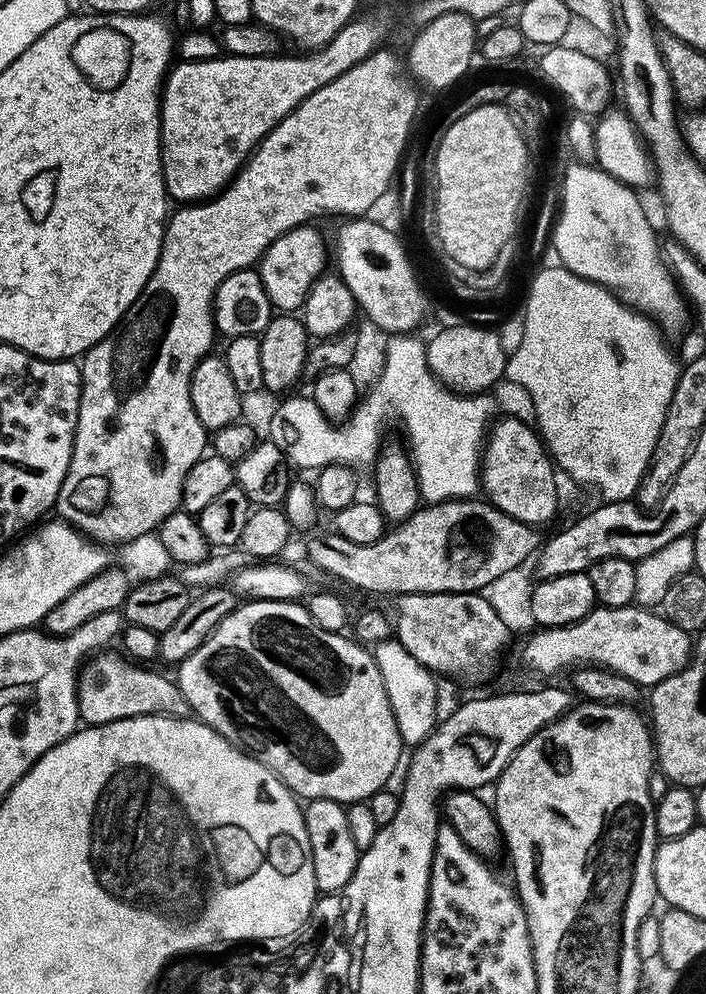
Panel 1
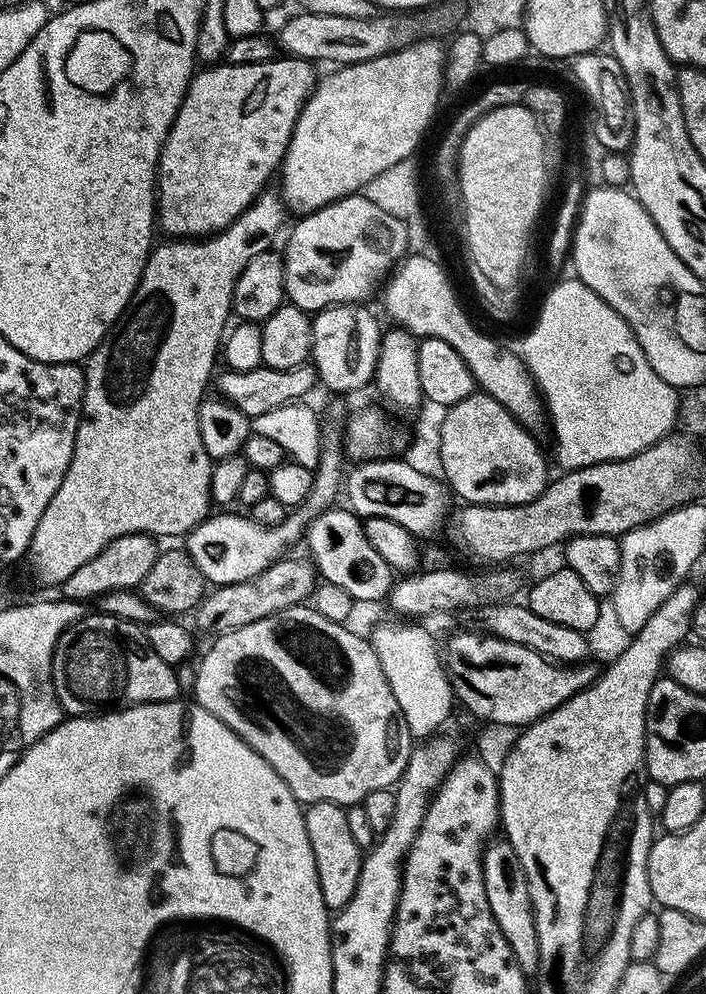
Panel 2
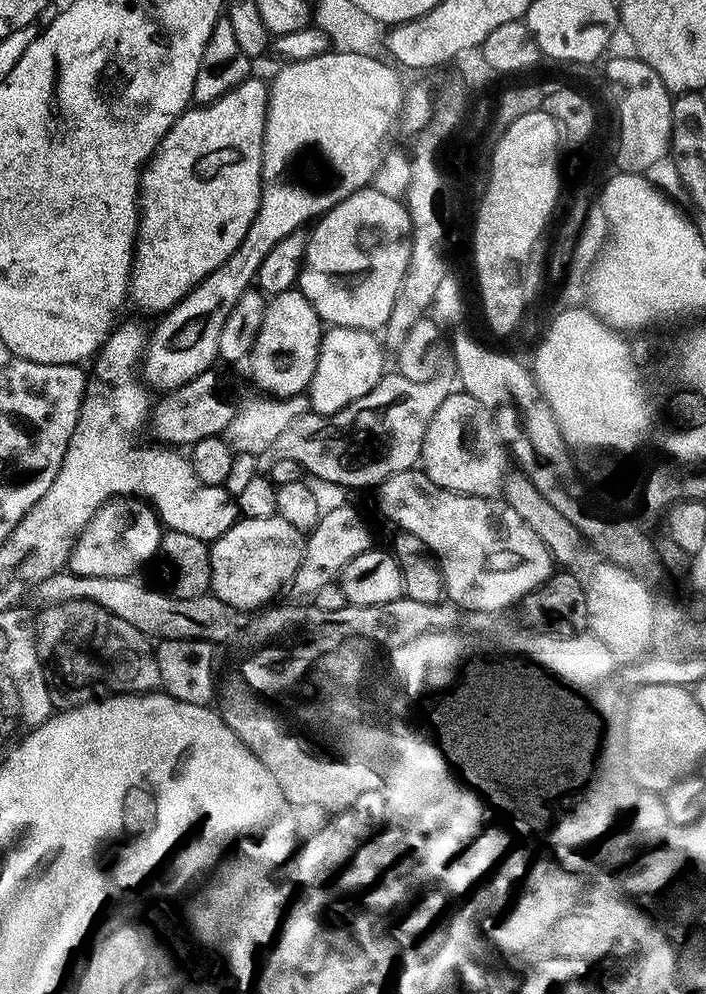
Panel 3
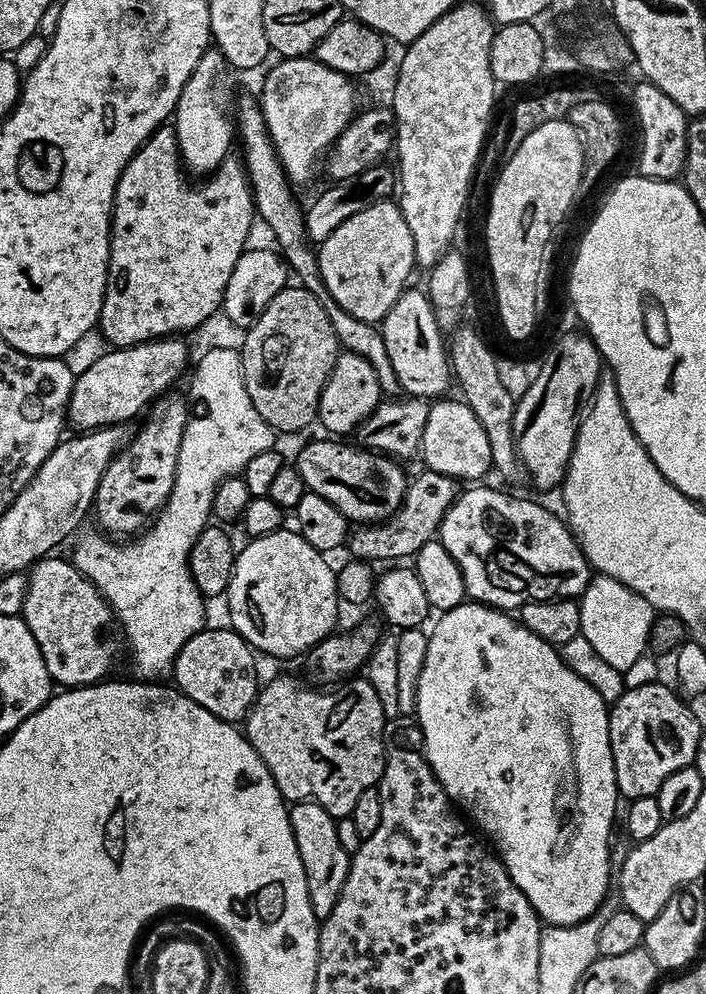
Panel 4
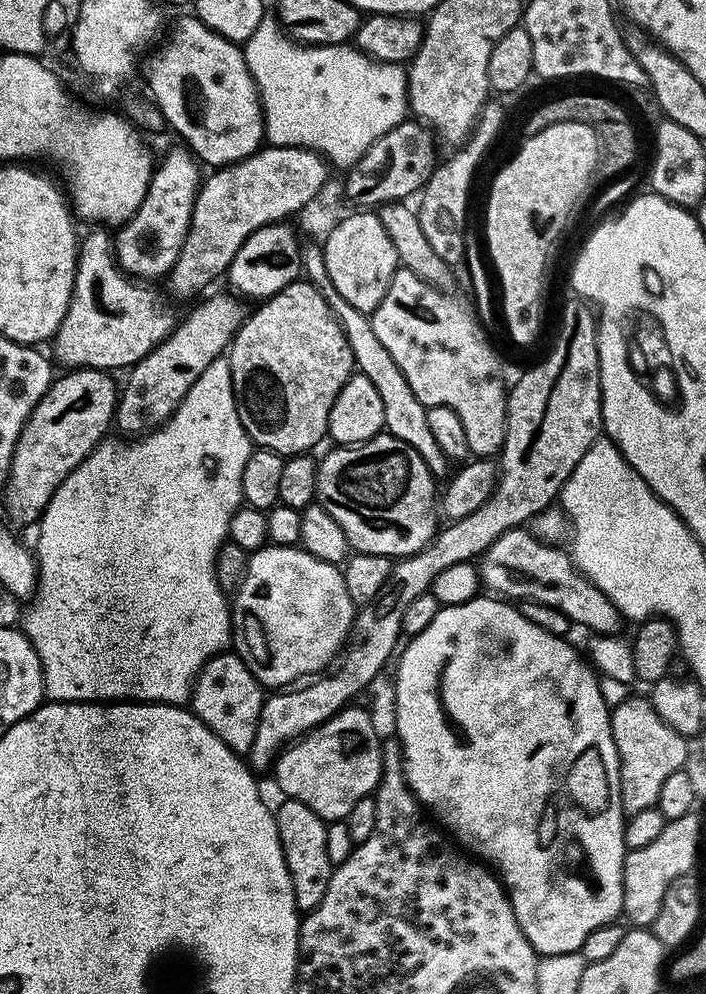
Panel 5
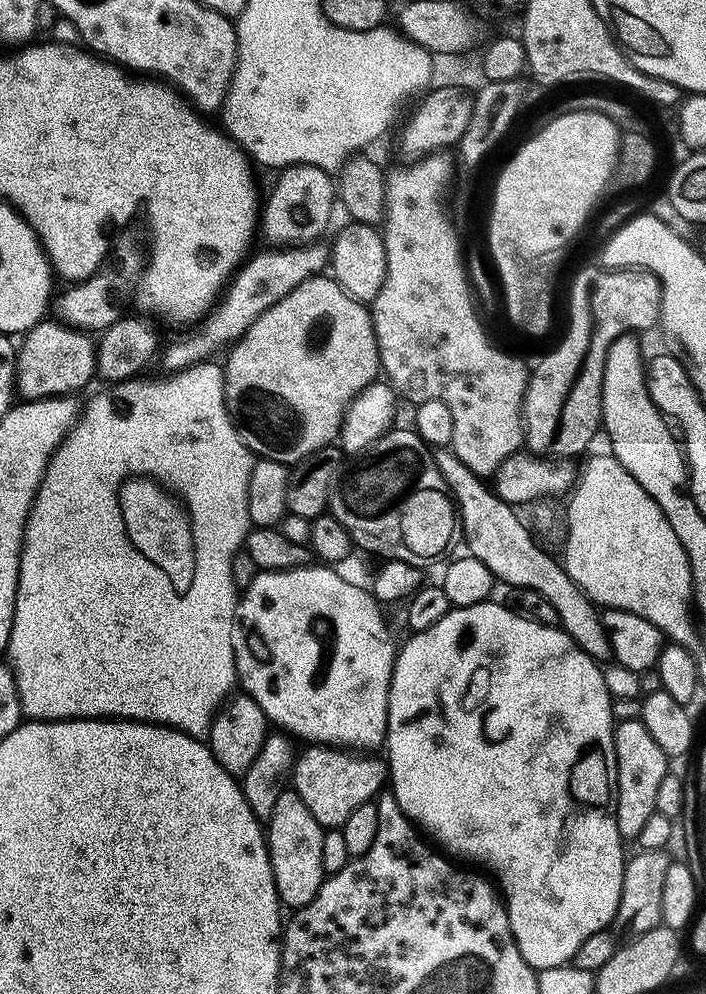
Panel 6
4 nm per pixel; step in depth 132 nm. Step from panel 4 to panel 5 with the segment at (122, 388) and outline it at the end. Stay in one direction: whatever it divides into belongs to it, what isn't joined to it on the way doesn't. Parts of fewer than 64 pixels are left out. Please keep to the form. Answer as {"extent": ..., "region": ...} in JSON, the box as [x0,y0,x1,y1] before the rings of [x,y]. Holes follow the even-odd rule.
{"extent":[2,368,118,517],"region":[[[74,368],[57,375],[48,393],[38,402],[22,430],[16,443],[12,465],[8,471],[8,486],[3,489],[2,496],[12,507],[16,516],[39,517],[44,507],[50,502],[54,490],[99,446],[100,441],[109,435],[116,414],[118,384],[111,380],[109,373],[103,368]]]}

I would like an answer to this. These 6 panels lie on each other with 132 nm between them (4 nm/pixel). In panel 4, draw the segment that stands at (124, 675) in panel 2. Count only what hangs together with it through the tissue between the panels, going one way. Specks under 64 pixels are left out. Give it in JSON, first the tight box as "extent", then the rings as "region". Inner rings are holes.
{"extent":[22,557,122,689],"region":[[[44,557],[29,569],[22,618],[26,626],[30,626],[30,634],[34,634],[34,642],[38,642],[38,650],[42,650],[46,670],[57,685],[69,689],[101,683],[111,673],[108,671],[115,666],[115,656],[119,654],[120,648],[122,652],[121,641],[108,636],[108,627],[113,627],[114,624],[112,607],[104,601],[97,588],[77,570],[75,564],[65,557],[64,559],[54,557]]]}

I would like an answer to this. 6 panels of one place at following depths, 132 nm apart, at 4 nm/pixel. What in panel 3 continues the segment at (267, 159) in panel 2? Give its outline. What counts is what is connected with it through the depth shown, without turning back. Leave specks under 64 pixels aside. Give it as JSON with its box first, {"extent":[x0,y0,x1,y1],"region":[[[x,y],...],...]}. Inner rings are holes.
{"extent":[127,78,268,314],"region":[[[249,78],[236,84],[226,94],[203,106],[189,107],[188,111],[180,115],[170,126],[170,130],[162,138],[152,154],[152,159],[144,165],[140,177],[140,224],[136,227],[136,250],[132,258],[132,278],[128,281],[127,299],[140,312],[156,312],[163,314],[169,312],[193,288],[204,281],[211,272],[218,270],[234,250],[246,238],[246,230],[250,230],[250,222],[260,209],[260,181],[262,180],[262,166],[264,165],[264,123],[268,117],[268,84],[265,81]]]}

